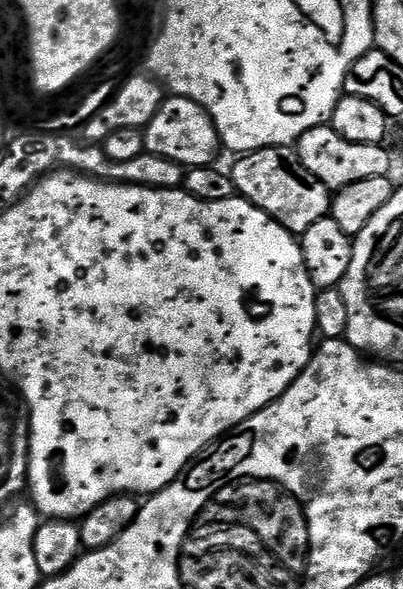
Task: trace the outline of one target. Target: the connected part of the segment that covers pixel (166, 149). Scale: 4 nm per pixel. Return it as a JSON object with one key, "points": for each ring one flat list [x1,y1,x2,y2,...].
{"points":[[175,96,165,97,162,108,158,108,158,116,150,120,144,129,145,151,154,156,162,156,166,160,174,160,180,166,210,166,222,154,220,137,212,117,205,112,194,100,186,100]]}

